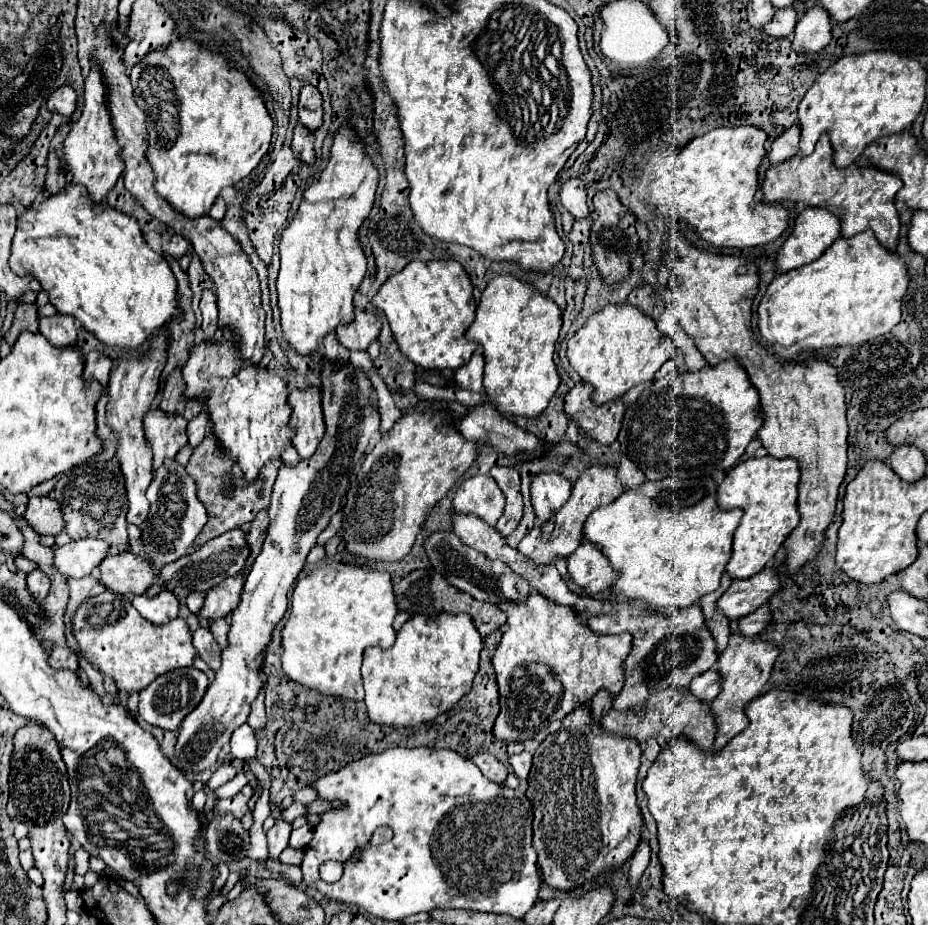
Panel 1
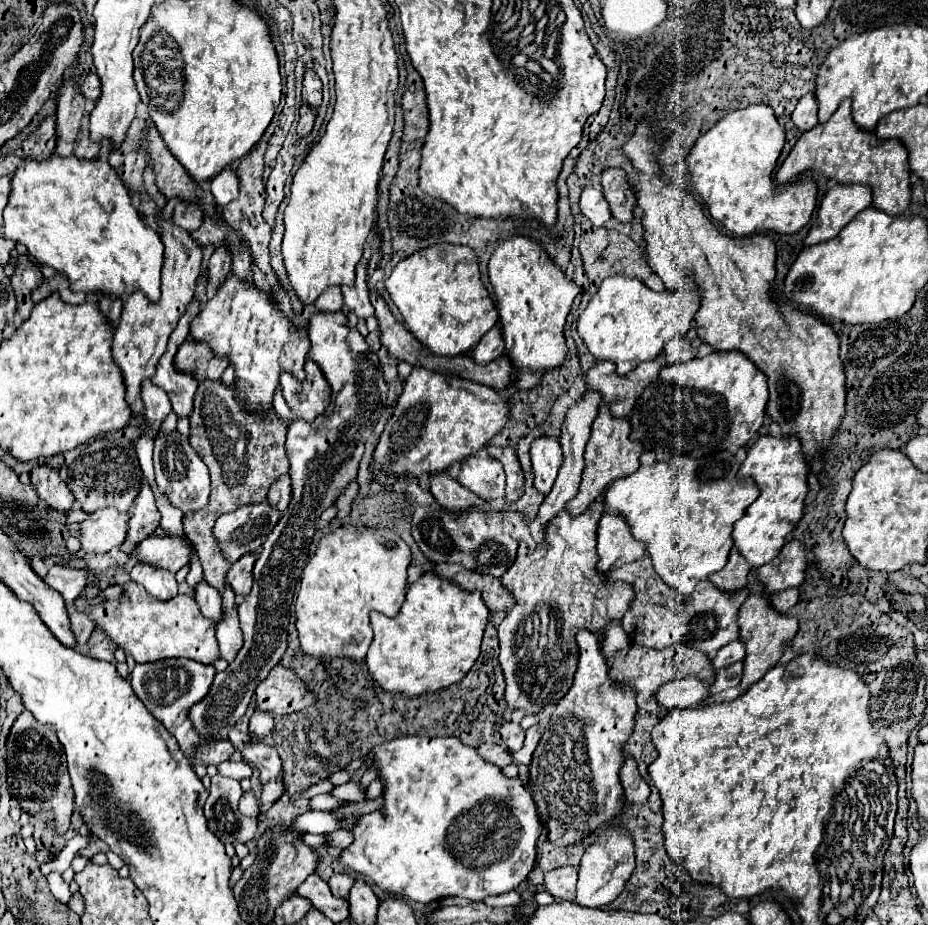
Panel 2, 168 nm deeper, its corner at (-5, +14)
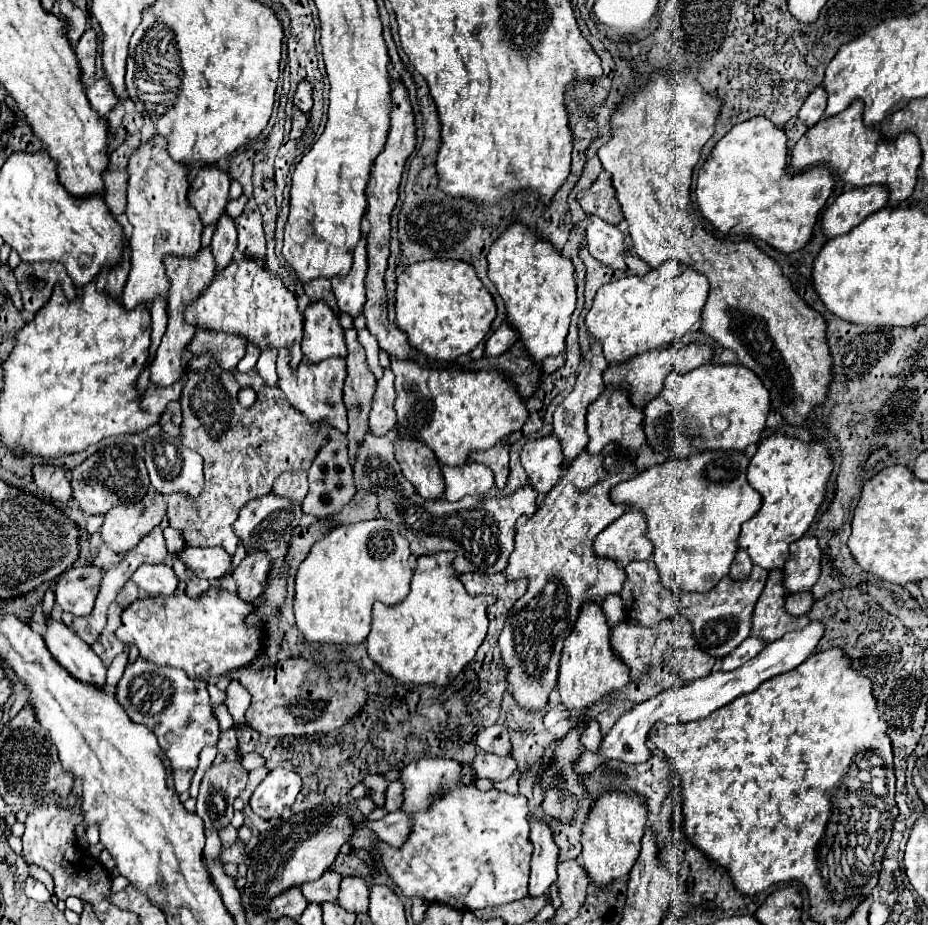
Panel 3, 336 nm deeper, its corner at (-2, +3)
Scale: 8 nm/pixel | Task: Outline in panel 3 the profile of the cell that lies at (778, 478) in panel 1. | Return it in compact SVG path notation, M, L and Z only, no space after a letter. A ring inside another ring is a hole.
M772 433L760 443L748 467L748 483L762 495L762 507L742 525L738 539L740 549L750 555L754 565L766 571L784 567L790 543L808 531L826 497L826 483L832 469L830 449L820 441L804 443L784 433Z

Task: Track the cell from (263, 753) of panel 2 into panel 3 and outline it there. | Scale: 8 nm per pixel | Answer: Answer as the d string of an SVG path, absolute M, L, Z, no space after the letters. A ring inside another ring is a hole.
M230 727L228 731L220 731L220 739L218 739L216 747L218 747L218 751L222 751L222 753L226 755L228 761L234 761L234 759L240 757L240 755L234 753L234 749L232 749L232 747L236 747L236 745L238 745L238 739L236 739L236 729L234 729L234 727Z

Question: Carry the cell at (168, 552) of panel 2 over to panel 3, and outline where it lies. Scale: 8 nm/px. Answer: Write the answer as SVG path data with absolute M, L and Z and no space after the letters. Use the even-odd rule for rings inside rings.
M188 547L180 553L182 561L202 579L214 581L232 573L232 555L224 547Z

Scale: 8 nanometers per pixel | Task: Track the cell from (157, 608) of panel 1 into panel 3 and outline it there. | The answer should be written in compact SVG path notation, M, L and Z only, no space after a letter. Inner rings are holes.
M170 563L140 565L136 569L136 573L132 575L132 581L152 597L156 597L156 595L170 597L178 585L178 579L176 579Z

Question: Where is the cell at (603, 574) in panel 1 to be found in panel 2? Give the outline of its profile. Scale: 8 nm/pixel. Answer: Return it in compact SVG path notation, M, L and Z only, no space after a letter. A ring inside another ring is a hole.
M605 512L601 514L597 526L597 554L597 570L601 574L607 574L621 564L639 560L645 554L645 544L629 534L629 526L625 520L621 520L619 514L615 516L611 512Z

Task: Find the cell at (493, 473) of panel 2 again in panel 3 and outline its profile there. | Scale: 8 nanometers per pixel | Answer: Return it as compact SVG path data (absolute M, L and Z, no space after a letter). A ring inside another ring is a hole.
M466 461L458 467L442 465L442 477L448 501L458 501L464 495L486 495L494 487L494 473L476 461Z

